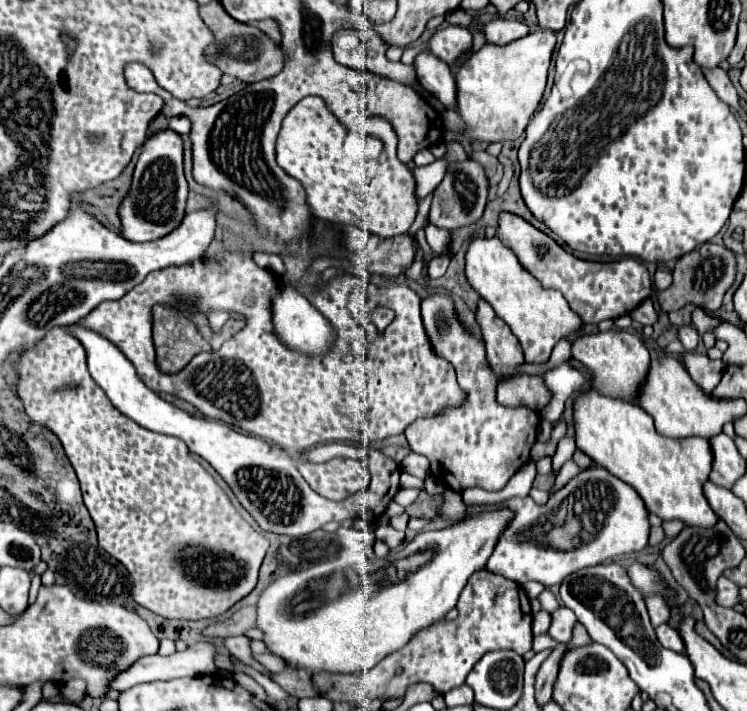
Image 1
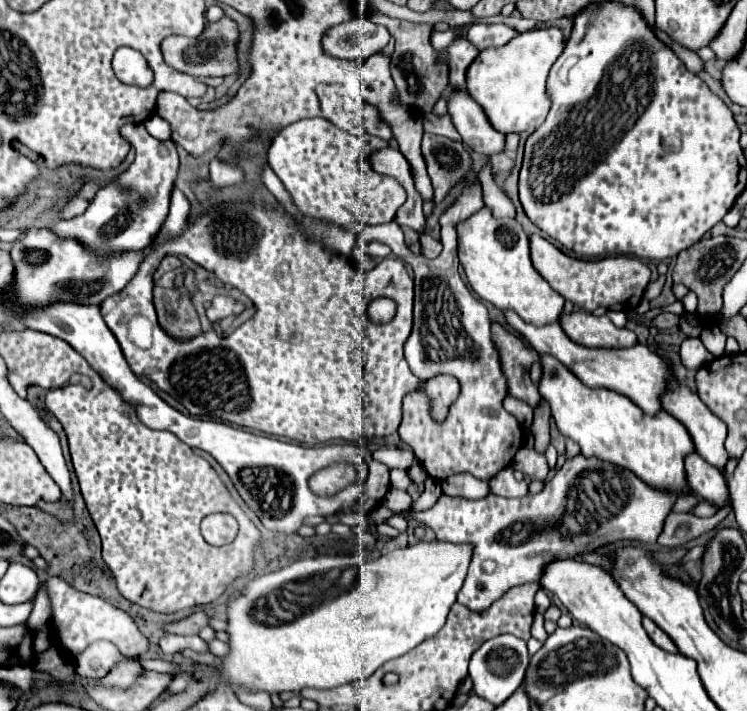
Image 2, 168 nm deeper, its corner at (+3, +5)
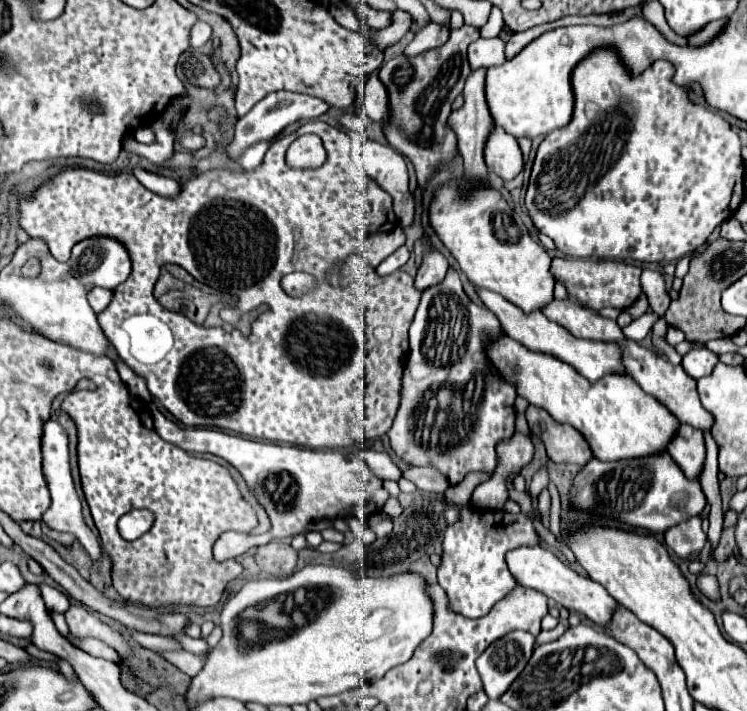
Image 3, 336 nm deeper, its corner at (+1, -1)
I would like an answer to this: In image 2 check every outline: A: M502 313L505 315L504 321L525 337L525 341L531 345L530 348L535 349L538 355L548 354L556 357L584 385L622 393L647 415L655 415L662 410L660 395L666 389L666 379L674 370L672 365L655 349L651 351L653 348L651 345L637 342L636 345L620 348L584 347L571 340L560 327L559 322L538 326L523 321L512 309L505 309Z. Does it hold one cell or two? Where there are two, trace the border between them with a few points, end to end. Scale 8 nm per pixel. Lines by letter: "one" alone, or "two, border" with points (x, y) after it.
A: one

